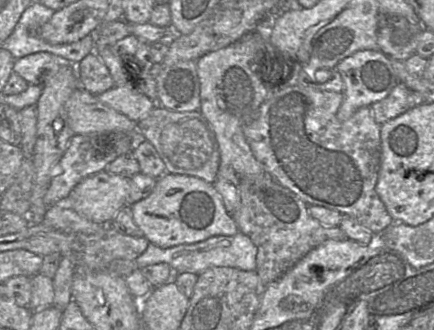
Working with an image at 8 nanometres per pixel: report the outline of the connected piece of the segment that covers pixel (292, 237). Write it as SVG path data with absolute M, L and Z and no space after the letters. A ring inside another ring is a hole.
M220 164L218 177L218 187L214 188L239 232L247 235L257 247L255 271L266 285L279 279L321 243L347 238L339 226L326 226L314 219L308 212L307 203L268 174L237 174L232 168Z

